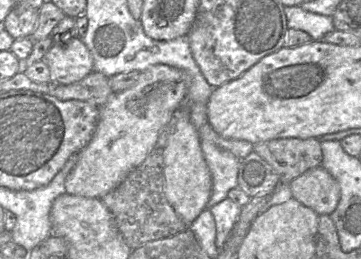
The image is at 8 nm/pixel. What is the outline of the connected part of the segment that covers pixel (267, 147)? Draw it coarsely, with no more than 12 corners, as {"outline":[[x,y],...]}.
{"outline":[[317,138],[273,139],[253,151],[289,184],[322,163]]}

